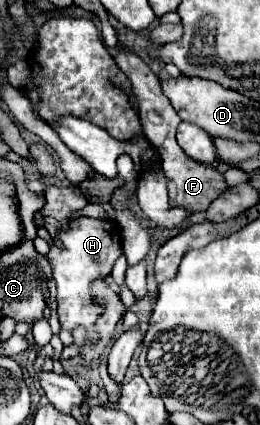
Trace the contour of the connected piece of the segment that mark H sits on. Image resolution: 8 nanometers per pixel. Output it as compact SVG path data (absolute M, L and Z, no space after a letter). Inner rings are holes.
M77 218L67 224L65 230L59 230L53 236L53 242L49 246L47 260L53 268L53 280L57 284L57 312L61 328L73 330L77 326L83 326L89 330L89 340L97 340L97 334L93 332L93 326L103 314L103 306L91 292L93 280L105 280L111 274L111 268L115 260L123 254L121 248L121 236L119 228L113 220L99 220L99 218Z

